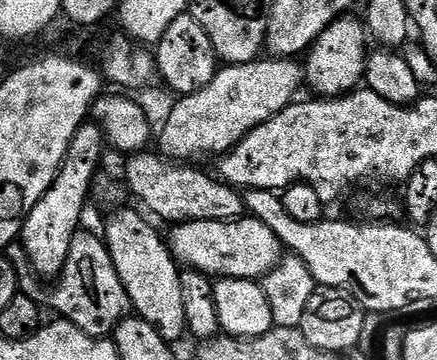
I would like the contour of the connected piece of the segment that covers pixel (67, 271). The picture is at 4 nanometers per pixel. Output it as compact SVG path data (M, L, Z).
M85 230L75 232L66 265L56 277L56 283L58 285L50 296L51 306L58 311L57 315L61 319L76 326L84 334L99 338L109 337L119 321L131 315L130 299L120 282L120 274L116 274L116 266L101 235L93 236Z

